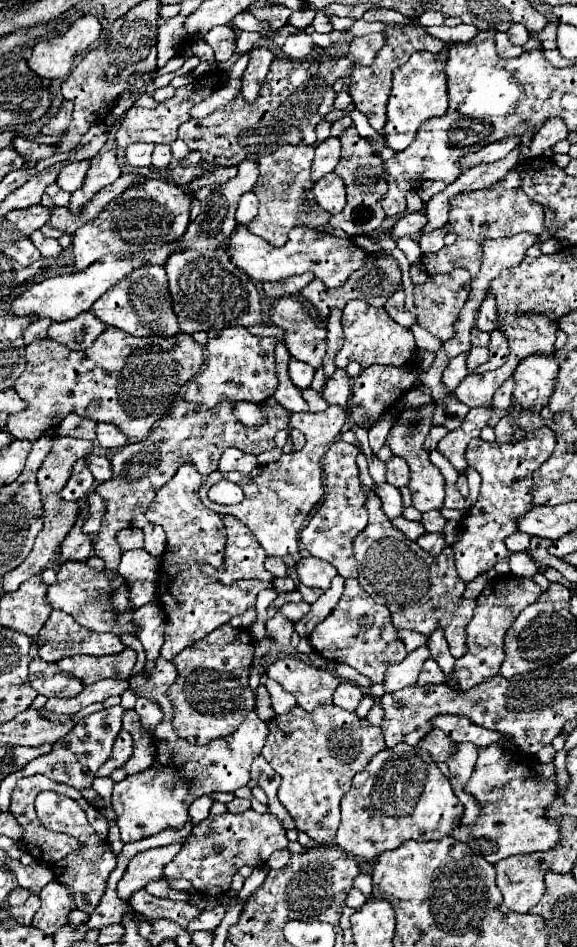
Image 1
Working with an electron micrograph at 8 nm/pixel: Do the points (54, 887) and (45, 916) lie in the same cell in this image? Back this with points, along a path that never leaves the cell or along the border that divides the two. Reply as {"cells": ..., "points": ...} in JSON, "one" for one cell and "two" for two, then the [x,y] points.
{"cells":"one","points":[[54,905]]}

